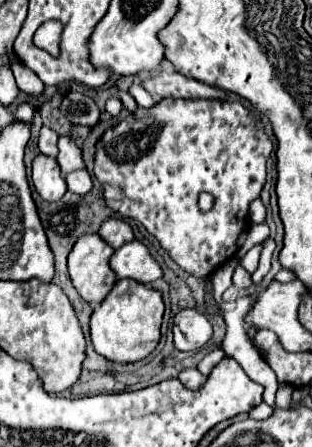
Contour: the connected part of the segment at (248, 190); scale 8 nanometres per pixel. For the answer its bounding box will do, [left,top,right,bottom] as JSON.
[93,98,273,278]

